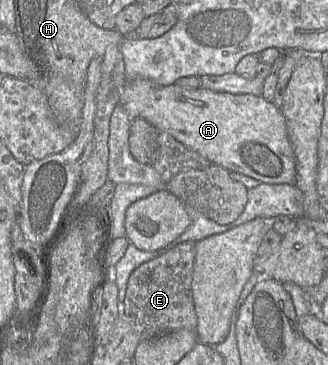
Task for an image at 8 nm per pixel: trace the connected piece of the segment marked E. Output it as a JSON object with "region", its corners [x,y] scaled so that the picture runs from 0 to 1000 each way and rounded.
{"region":[[[598,663],[552,666],[509,693],[442,718],[396,753],[378,816],[381,866],[427,918],[427,934],[570,901],[598,907],[585,762]]]}

